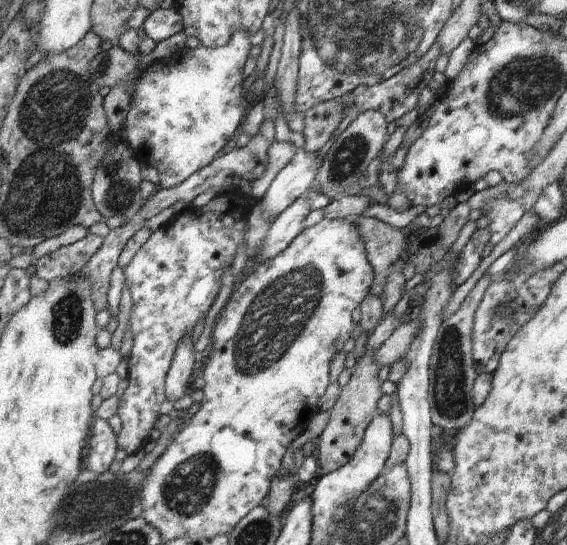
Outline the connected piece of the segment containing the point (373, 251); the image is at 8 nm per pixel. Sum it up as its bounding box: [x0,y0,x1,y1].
[346,216,410,297]

